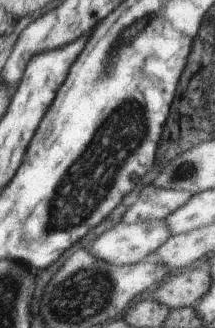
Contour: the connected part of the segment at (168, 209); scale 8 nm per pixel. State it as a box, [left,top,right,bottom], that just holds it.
[122,185,197,224]

